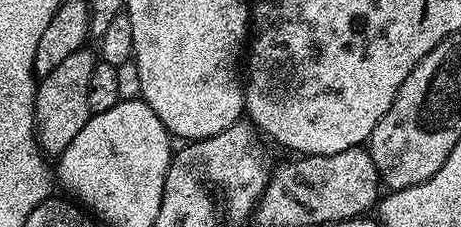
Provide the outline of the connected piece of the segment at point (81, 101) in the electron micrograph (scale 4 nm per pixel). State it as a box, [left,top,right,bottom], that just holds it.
[34,49,96,157]

